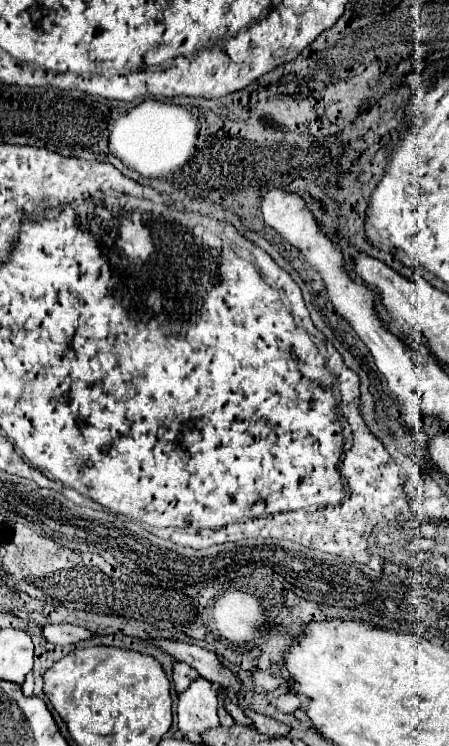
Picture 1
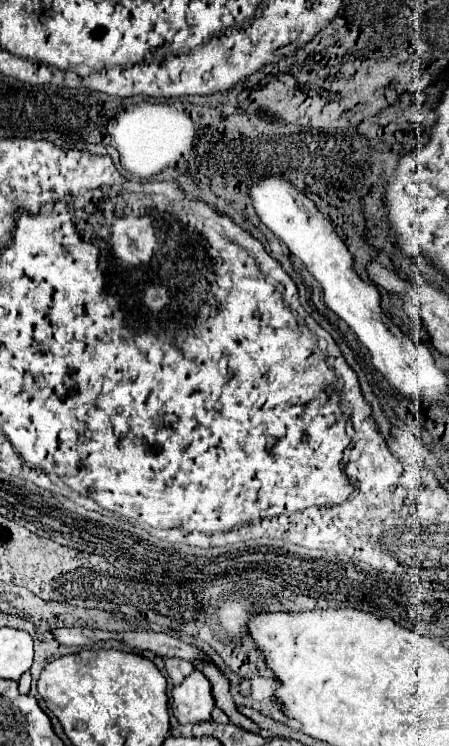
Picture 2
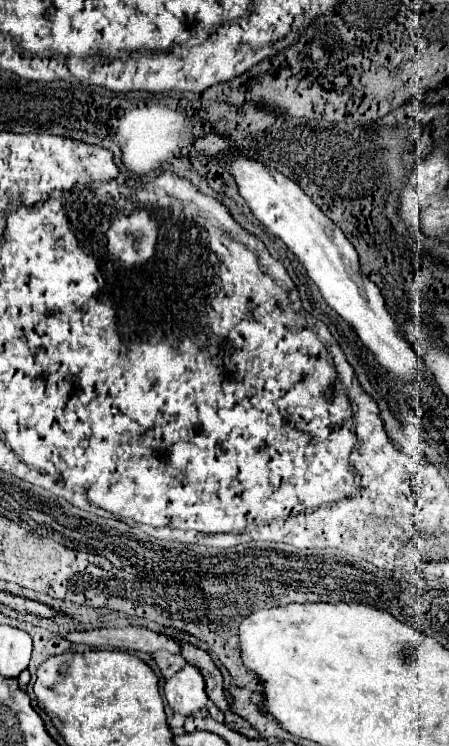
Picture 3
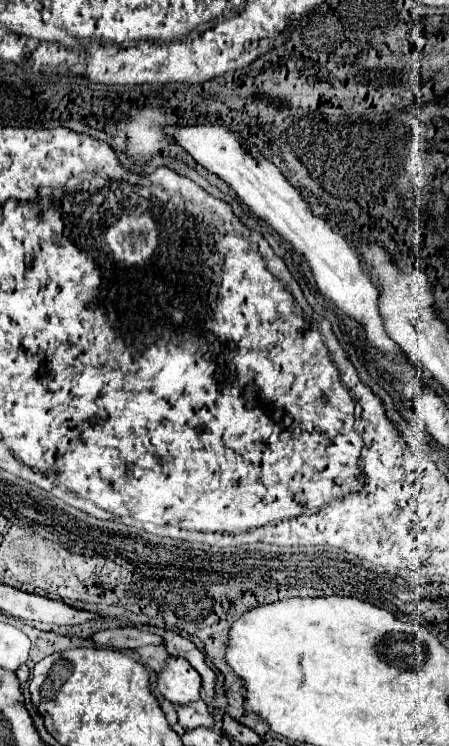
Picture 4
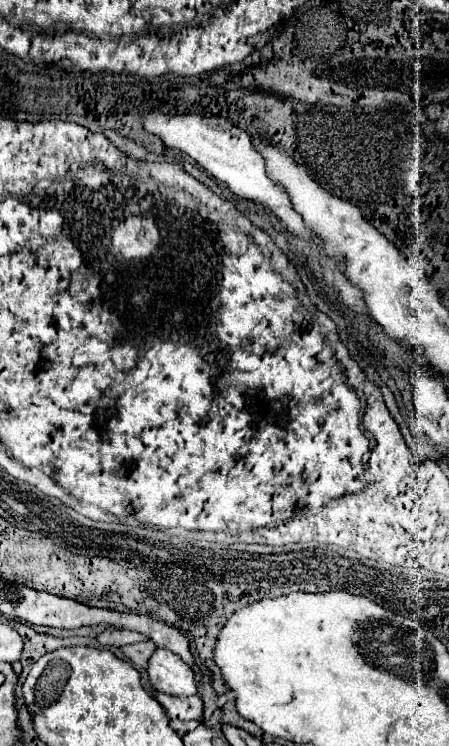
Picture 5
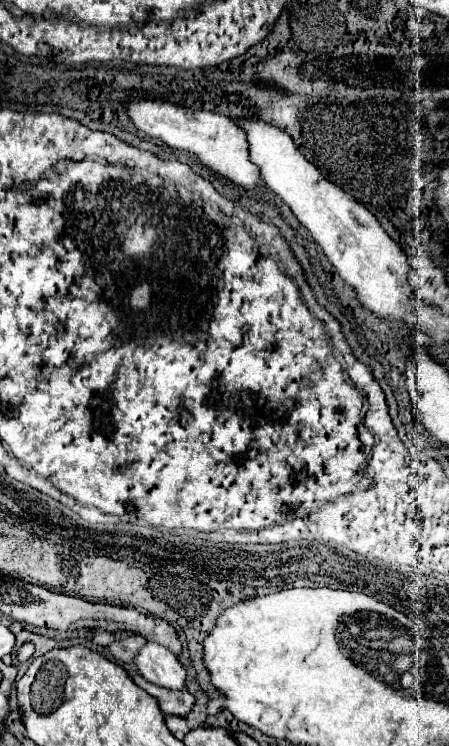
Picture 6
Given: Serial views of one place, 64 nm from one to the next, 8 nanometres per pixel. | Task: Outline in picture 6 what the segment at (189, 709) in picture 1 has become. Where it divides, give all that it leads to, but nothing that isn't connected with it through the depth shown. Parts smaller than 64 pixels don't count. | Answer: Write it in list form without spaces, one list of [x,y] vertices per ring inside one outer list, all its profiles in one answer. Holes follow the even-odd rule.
[[[148,642],[136,656],[136,666],[142,676],[162,688],[186,690],[186,668],[180,664],[174,652],[168,648]]]

